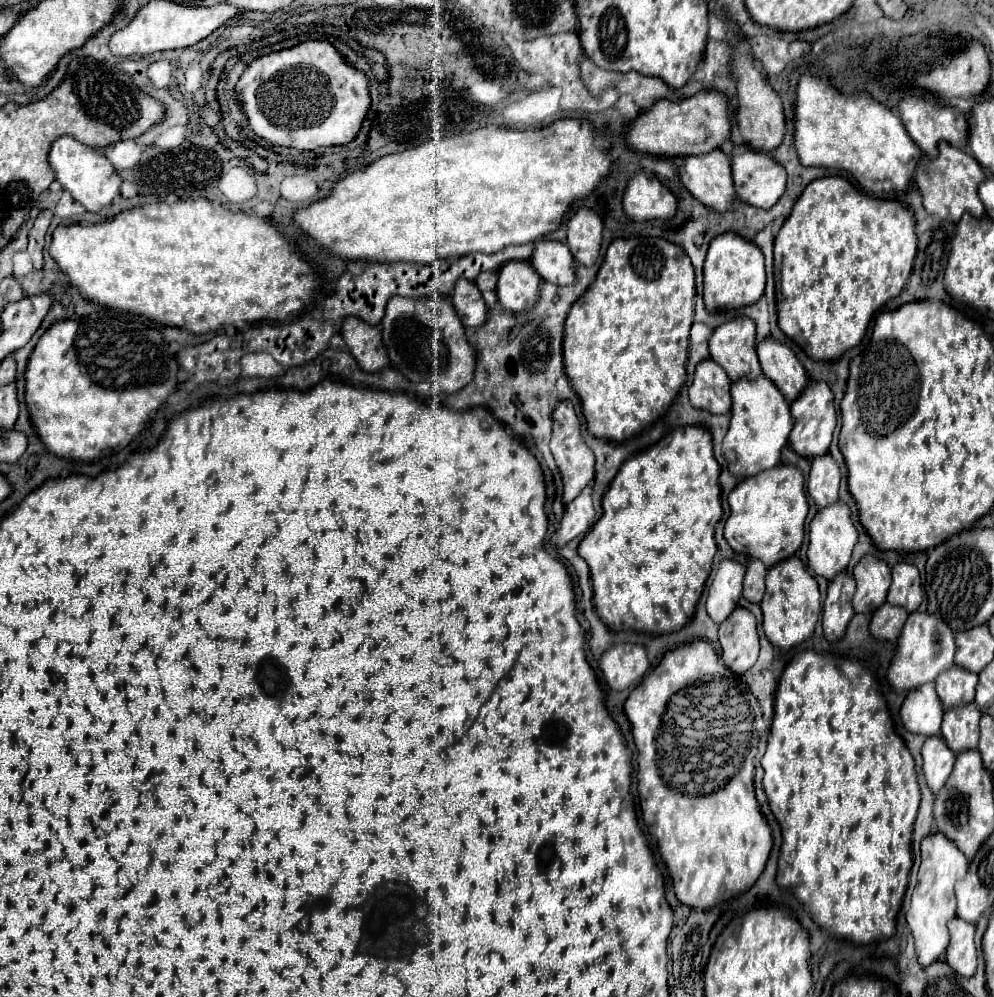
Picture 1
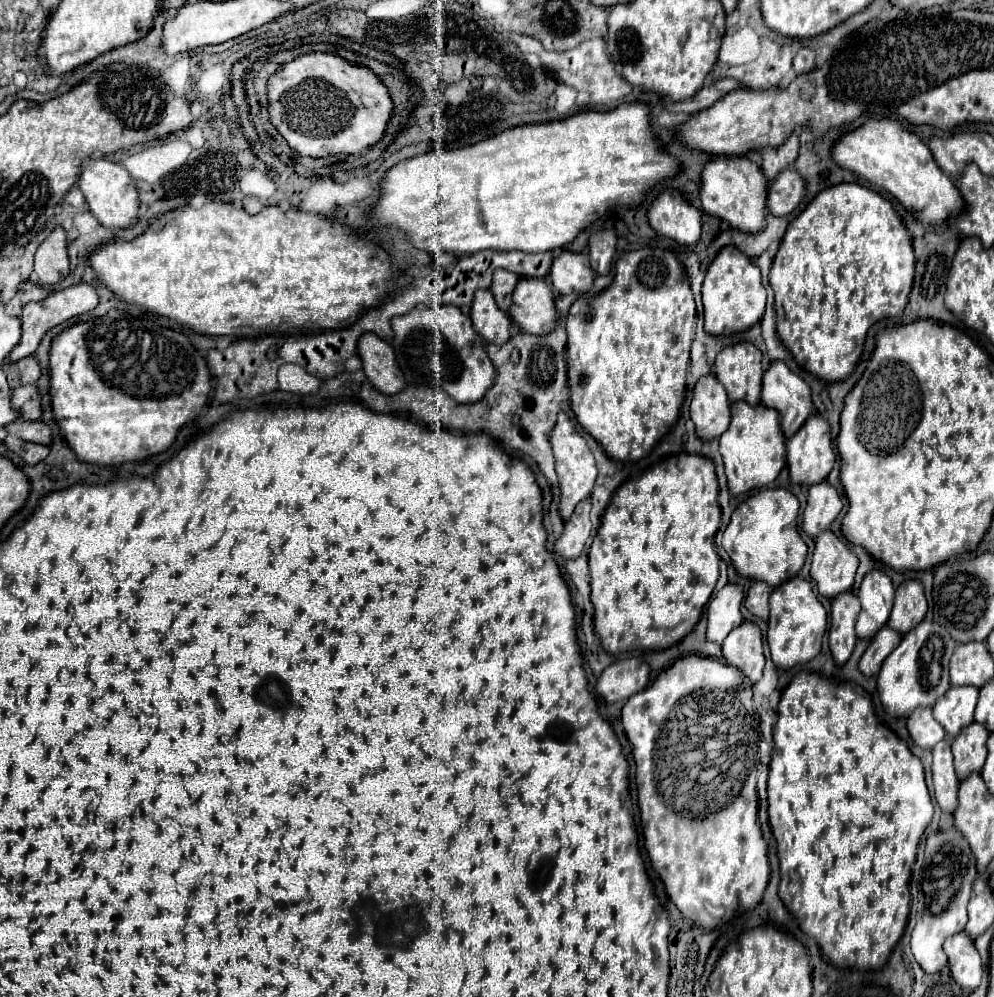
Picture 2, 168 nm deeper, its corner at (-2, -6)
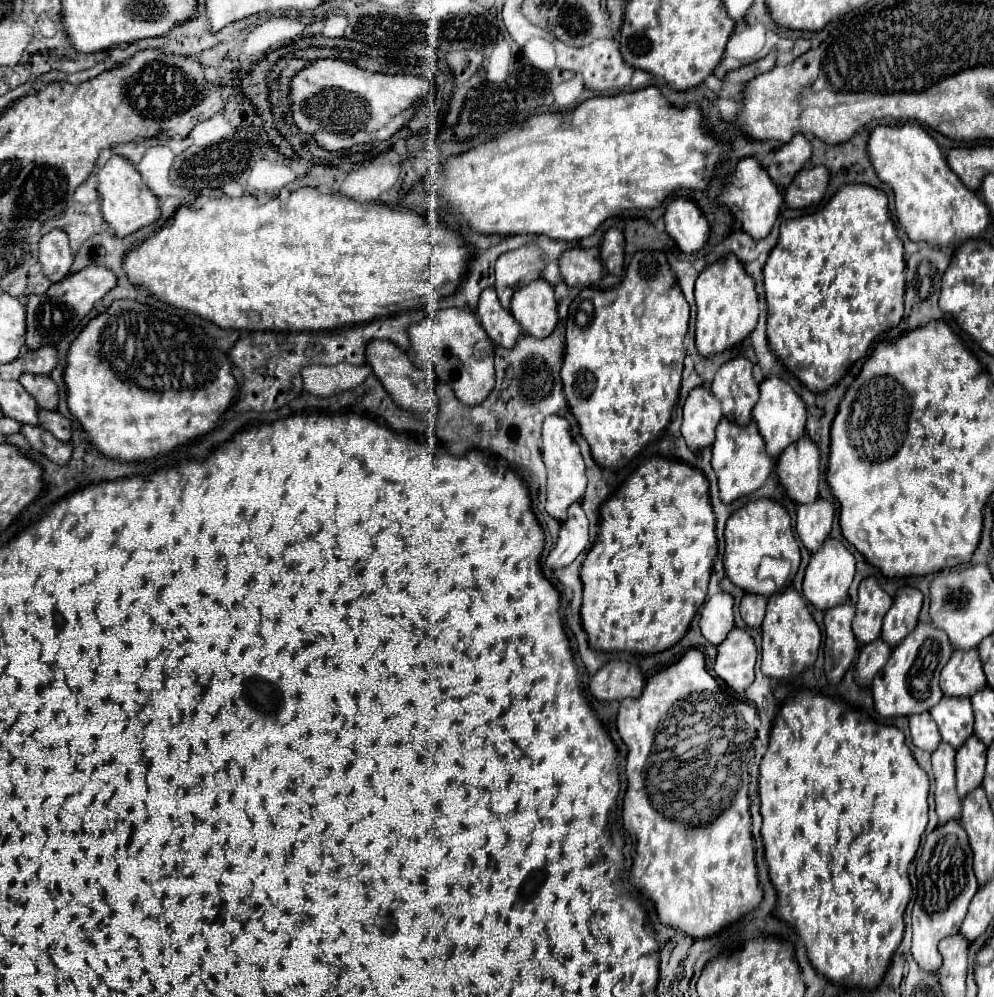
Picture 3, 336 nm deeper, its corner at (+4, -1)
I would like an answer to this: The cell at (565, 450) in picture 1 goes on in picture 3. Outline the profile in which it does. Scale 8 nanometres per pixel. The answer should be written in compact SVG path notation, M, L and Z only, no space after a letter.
M550 414L544 420L542 428L542 460L548 468L548 500L546 500L546 512L556 518L558 522L566 520L566 510L572 502L582 500L586 490L586 464L580 454L580 446L574 442L570 434L570 424L564 416Z

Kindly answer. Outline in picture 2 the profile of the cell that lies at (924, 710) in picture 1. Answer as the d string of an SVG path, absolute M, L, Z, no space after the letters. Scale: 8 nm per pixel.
M914 711L914 715L908 717L908 731L912 741L922 749L932 749L946 737L944 727L932 717L932 711Z

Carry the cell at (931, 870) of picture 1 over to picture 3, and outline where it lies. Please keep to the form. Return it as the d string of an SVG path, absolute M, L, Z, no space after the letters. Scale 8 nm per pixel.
M958 820L940 824L926 836L922 854L916 860L916 878L918 888L912 908L912 958L922 970L936 972L942 966L938 942L946 936L958 934L968 904L978 890L978 882L972 872L972 850Z

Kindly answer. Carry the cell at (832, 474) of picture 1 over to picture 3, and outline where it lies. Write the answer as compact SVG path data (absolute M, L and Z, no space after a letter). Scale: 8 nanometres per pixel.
M818 498L812 504L800 504L796 510L796 532L802 540L802 544L816 552L822 542L828 538L830 528L834 520L834 504Z

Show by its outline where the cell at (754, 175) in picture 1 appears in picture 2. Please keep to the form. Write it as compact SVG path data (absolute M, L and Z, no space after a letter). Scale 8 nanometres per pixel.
M786 169L768 187L768 211L772 215L790 215L802 201L806 191L806 181L796 169Z

